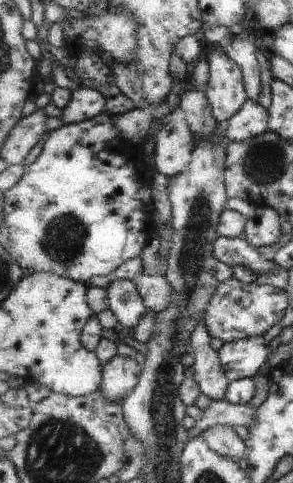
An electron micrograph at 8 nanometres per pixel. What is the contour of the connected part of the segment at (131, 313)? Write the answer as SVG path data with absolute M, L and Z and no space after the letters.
M115 279L107 289L108 309L125 328L137 327L141 317L149 312L133 281Z

